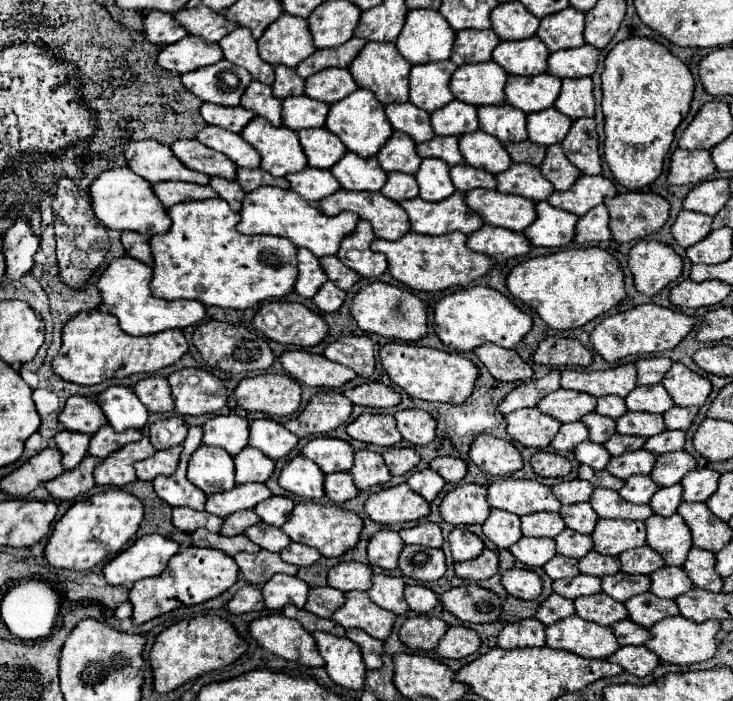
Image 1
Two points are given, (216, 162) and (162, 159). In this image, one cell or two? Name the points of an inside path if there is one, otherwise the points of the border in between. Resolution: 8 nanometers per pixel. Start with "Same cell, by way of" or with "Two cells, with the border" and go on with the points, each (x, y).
Two cells, with the border (170, 146), (172, 153), (186, 167), (188, 167), (188, 169), (192, 169), (192, 171), (198, 171), (198, 173), (205, 173), (206, 175), (210, 176)

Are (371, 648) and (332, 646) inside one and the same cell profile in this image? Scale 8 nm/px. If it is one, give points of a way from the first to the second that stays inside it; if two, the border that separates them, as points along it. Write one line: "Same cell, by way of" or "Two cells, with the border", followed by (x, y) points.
Two cells, with the border (345, 636), (348, 639), (350, 639), (350, 641), (353, 641), (360, 648), (367, 670)

